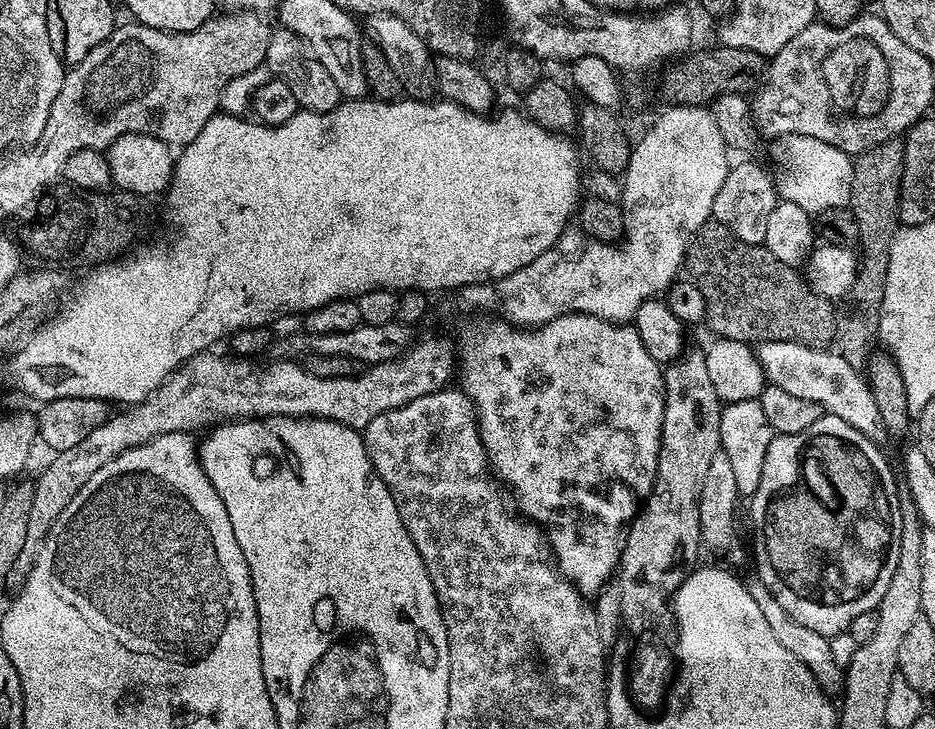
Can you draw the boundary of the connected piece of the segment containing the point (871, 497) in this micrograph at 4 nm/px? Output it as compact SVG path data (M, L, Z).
M825 414L814 422L814 426L806 426L798 434L785 436L773 435L770 450L766 450L766 463L762 466L762 482L758 482L758 490L750 497L752 504L752 536L756 539L756 552L754 548L754 564L756 560L755 575L778 598L782 610L794 618L794 622L802 622L814 634L822 634L829 638L840 633L847 633L850 622L858 618L858 614L876 610L882 602L886 588L890 586L890 578L894 575L895 566L898 565L899 539L902 538L902 517L898 506L896 493L896 475L888 465L888 460L867 440L869 438L863 431L850 426L842 418Z

